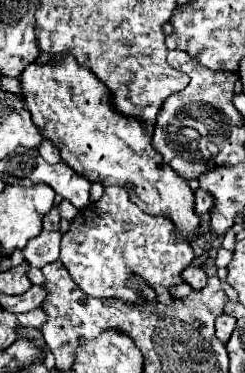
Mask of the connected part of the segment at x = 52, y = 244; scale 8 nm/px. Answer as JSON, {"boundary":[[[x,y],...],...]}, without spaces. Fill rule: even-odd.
{"boundary":[[[43,229],[41,235],[33,237],[25,249],[23,249],[23,255],[25,259],[33,265],[33,267],[43,267],[55,259],[59,259],[59,237],[61,237],[61,231],[47,231]]]}

